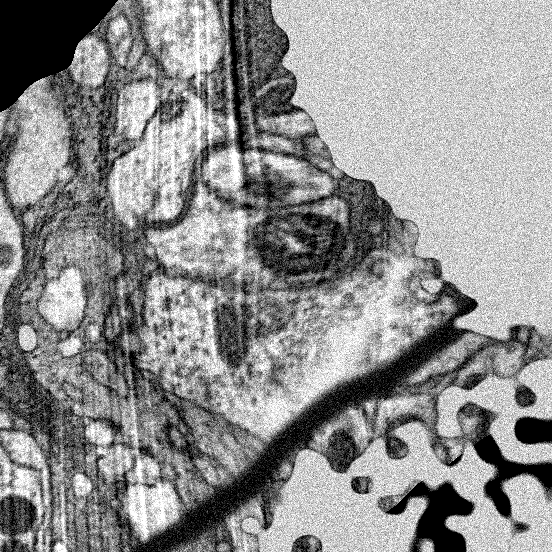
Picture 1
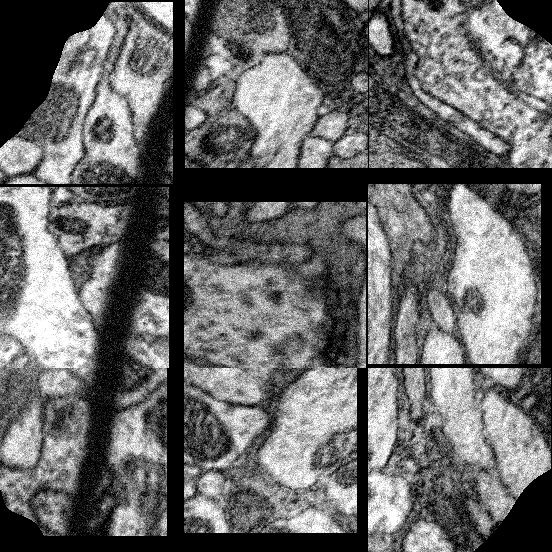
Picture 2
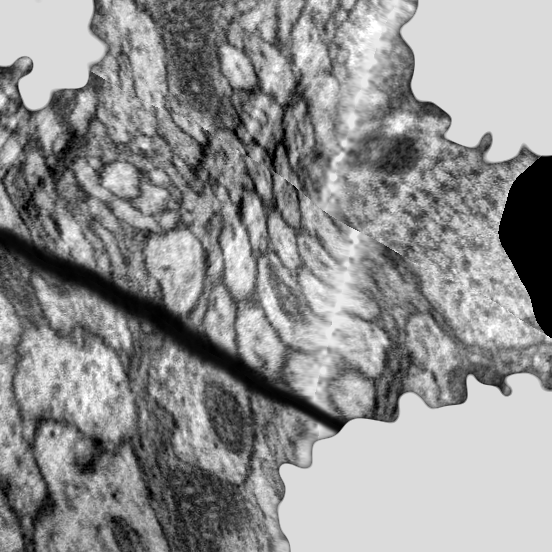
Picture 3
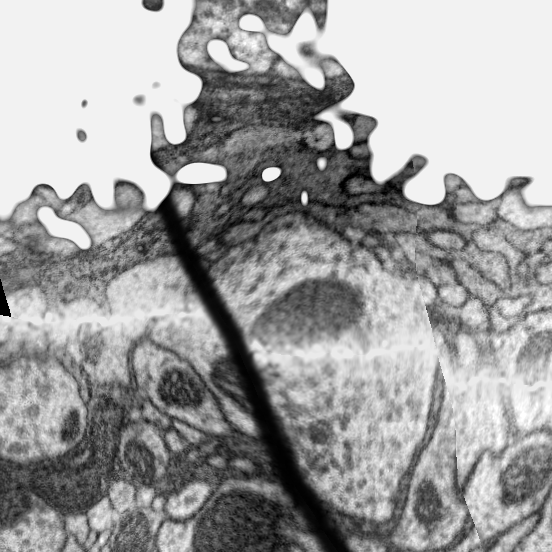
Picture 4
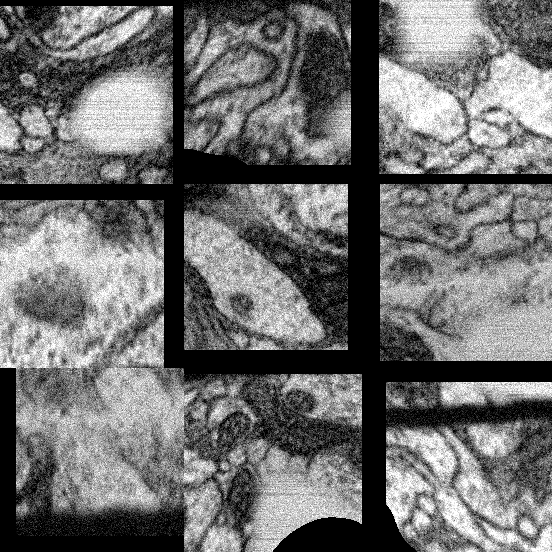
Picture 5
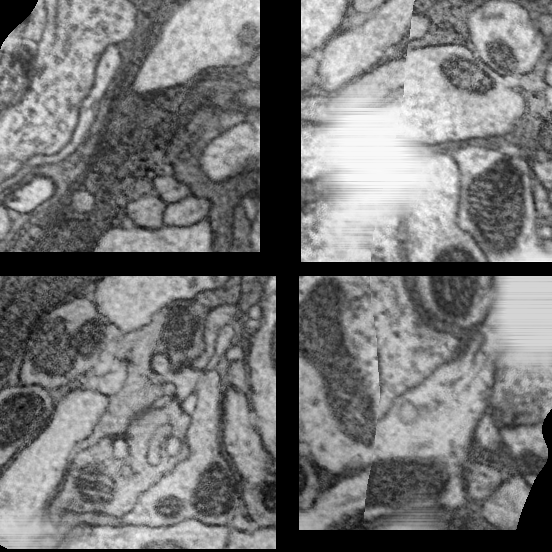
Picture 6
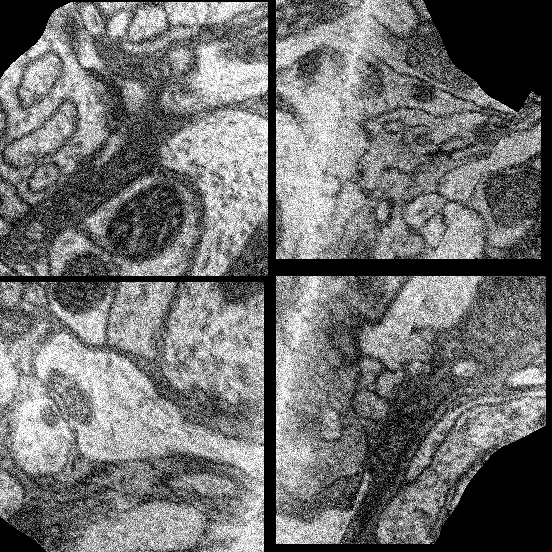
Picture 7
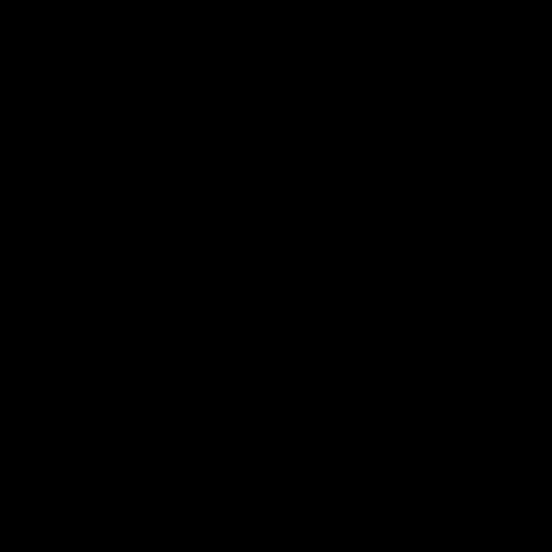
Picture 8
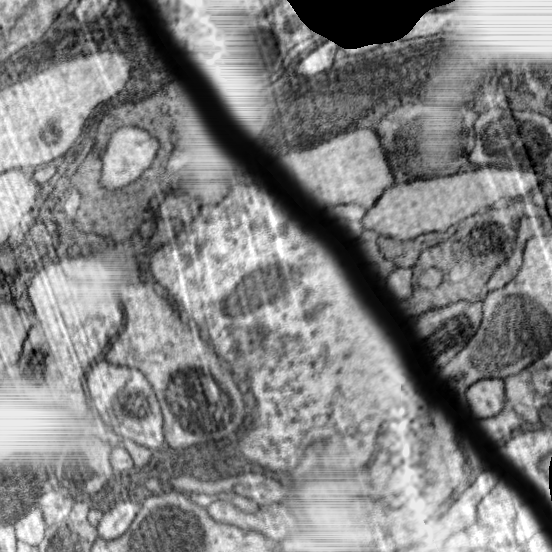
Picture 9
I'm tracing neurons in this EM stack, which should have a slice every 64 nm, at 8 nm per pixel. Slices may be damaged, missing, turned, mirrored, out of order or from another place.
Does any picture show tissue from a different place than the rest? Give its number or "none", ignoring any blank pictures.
3

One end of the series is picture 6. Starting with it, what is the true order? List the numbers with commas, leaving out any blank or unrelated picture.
6, 2, 7, 5, 4, 9, 1

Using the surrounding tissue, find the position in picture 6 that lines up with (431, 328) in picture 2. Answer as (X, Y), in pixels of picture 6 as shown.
(324, 78)

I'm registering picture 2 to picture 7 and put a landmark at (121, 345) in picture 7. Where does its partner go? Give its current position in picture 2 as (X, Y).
(268, 395)

